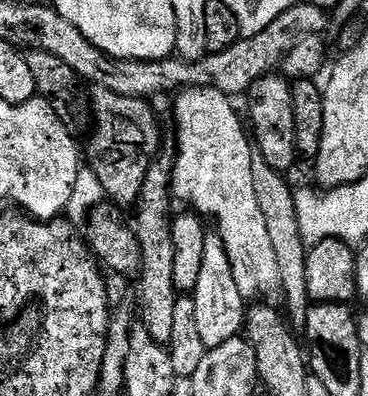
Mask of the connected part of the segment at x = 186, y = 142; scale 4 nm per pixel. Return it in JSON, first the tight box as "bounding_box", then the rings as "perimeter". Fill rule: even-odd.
{"bounding_box":[172,86,282,300],"perimeter":[[[196,86],[193,88],[183,89],[181,93],[177,95],[177,98],[178,98],[178,104],[176,106],[176,118],[178,120],[178,142],[176,141],[176,157],[174,159],[174,184],[172,187],[173,193],[177,195],[177,197],[179,194],[180,197],[187,198],[187,200],[190,201],[191,204],[195,206],[195,207],[191,206],[193,207],[195,211],[203,212],[202,210],[207,210],[208,213],[214,214],[215,220],[218,221],[218,230],[216,230],[216,234],[217,234],[217,237],[221,238],[222,243],[224,244],[224,248],[228,252],[228,260],[232,264],[232,274],[236,276],[236,288],[240,288],[240,292],[242,293],[243,298],[247,300],[253,299],[252,298],[253,295],[258,297],[255,299],[258,299],[258,300],[265,299],[262,297],[264,297],[265,294],[272,293],[273,290],[274,292],[277,291],[279,287],[281,287],[282,281],[280,280],[280,264],[276,264],[276,248],[272,248],[272,235],[268,233],[268,220],[264,220],[264,212],[260,212],[260,200],[256,200],[256,184],[252,184],[252,164],[254,163],[254,159],[256,157],[256,150],[255,150],[255,147],[252,145],[251,135],[248,133],[247,127],[244,125],[244,122],[243,122],[244,127],[242,127],[242,122],[240,119],[238,119],[238,114],[236,111],[234,111],[233,104],[230,103],[233,101],[231,101],[231,99],[227,97],[227,95],[223,94],[221,90],[216,90],[214,89],[213,86]]]}

